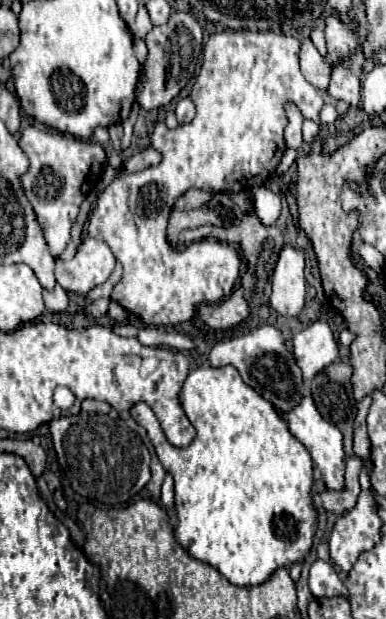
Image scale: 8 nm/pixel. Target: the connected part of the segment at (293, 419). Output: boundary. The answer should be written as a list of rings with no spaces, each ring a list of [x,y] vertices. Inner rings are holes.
[[[305,397],[291,413],[289,413],[289,431],[295,439],[299,439],[305,449],[309,451],[315,467],[321,471],[321,481],[329,491],[343,491],[345,489],[345,451],[343,451],[343,435],[341,431],[327,423],[319,411],[315,409],[315,403],[311,397]]]

